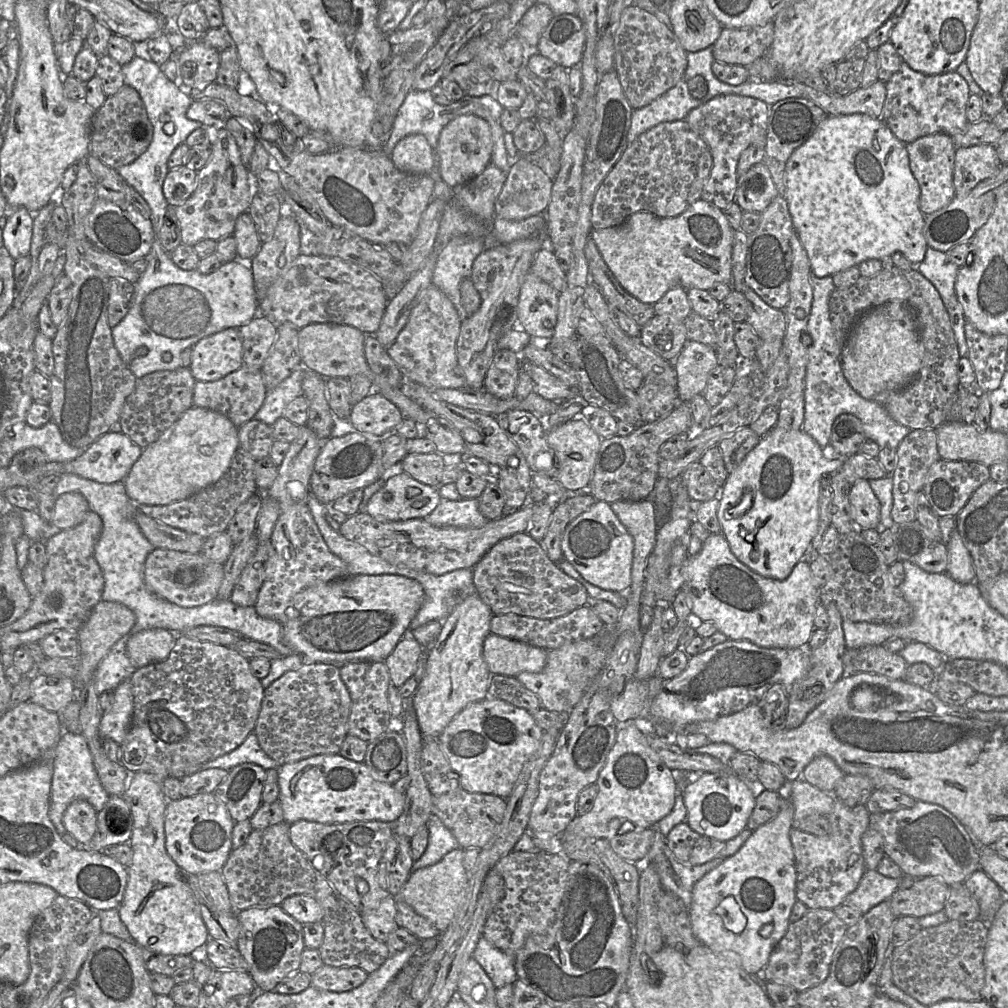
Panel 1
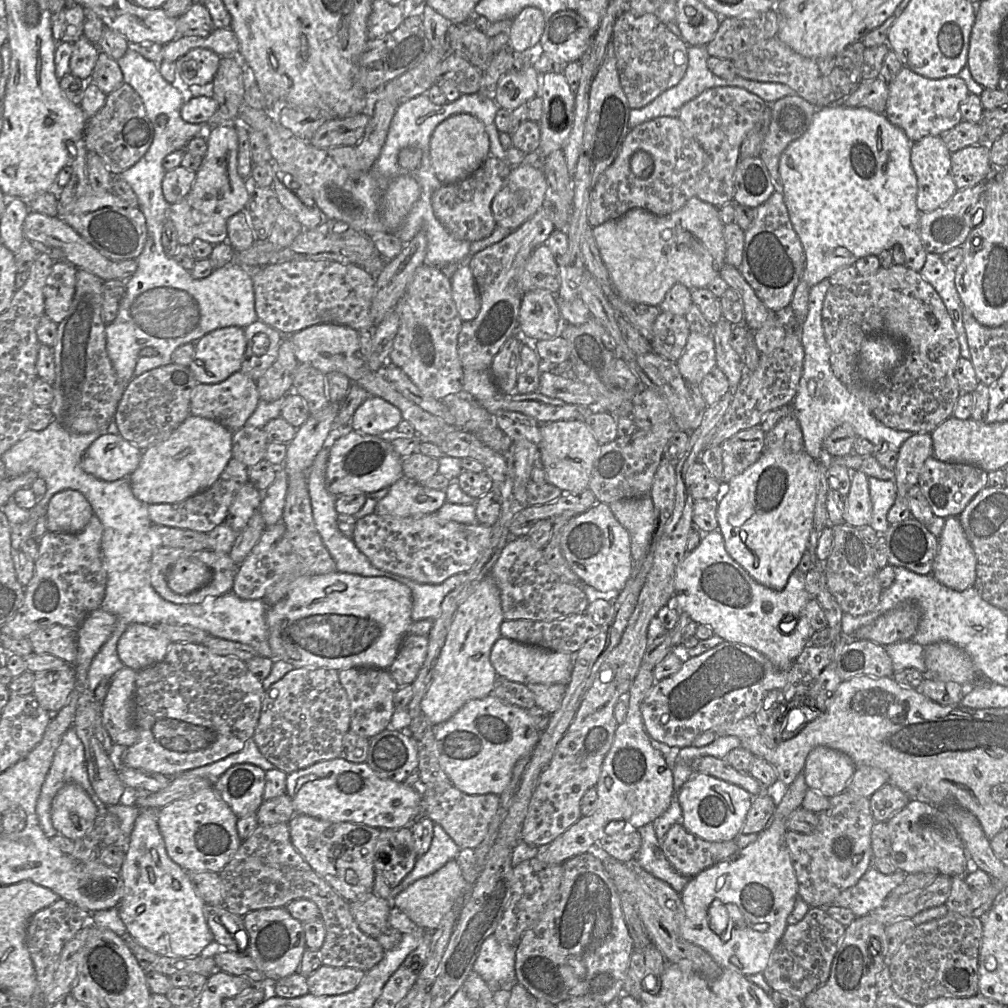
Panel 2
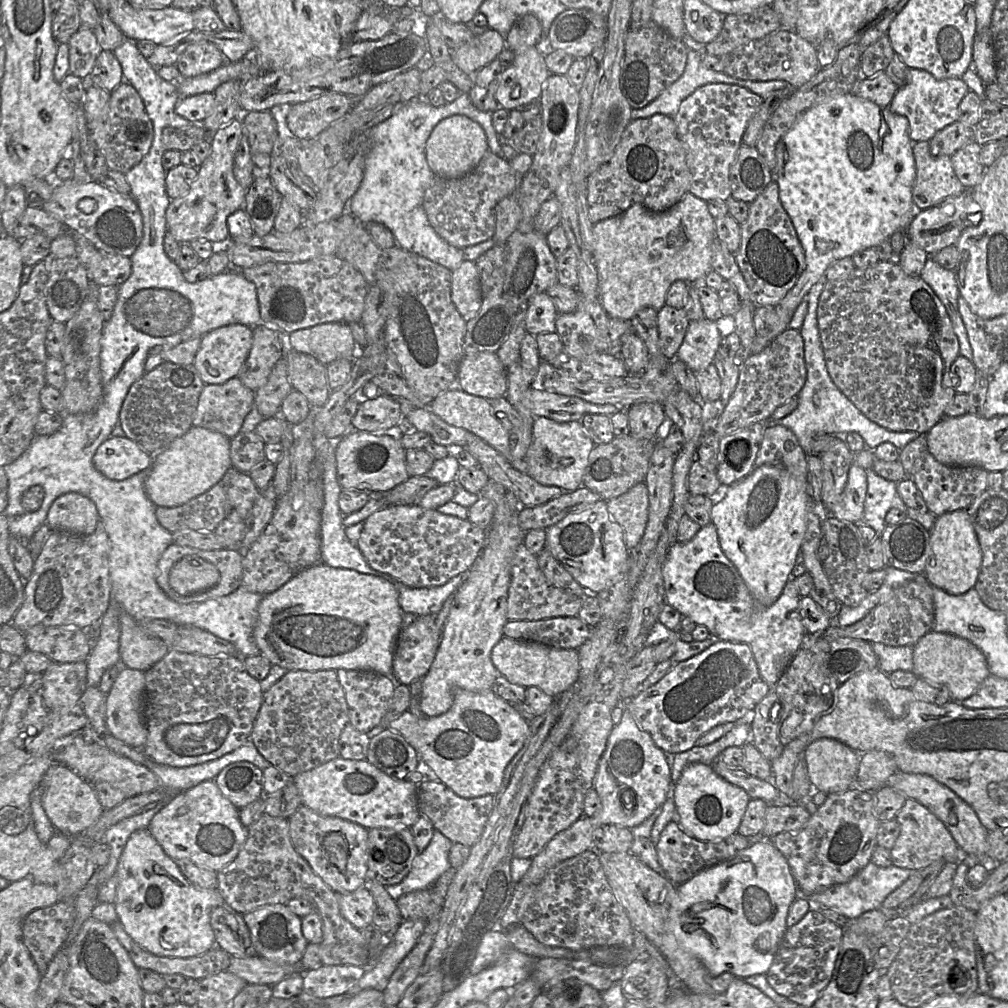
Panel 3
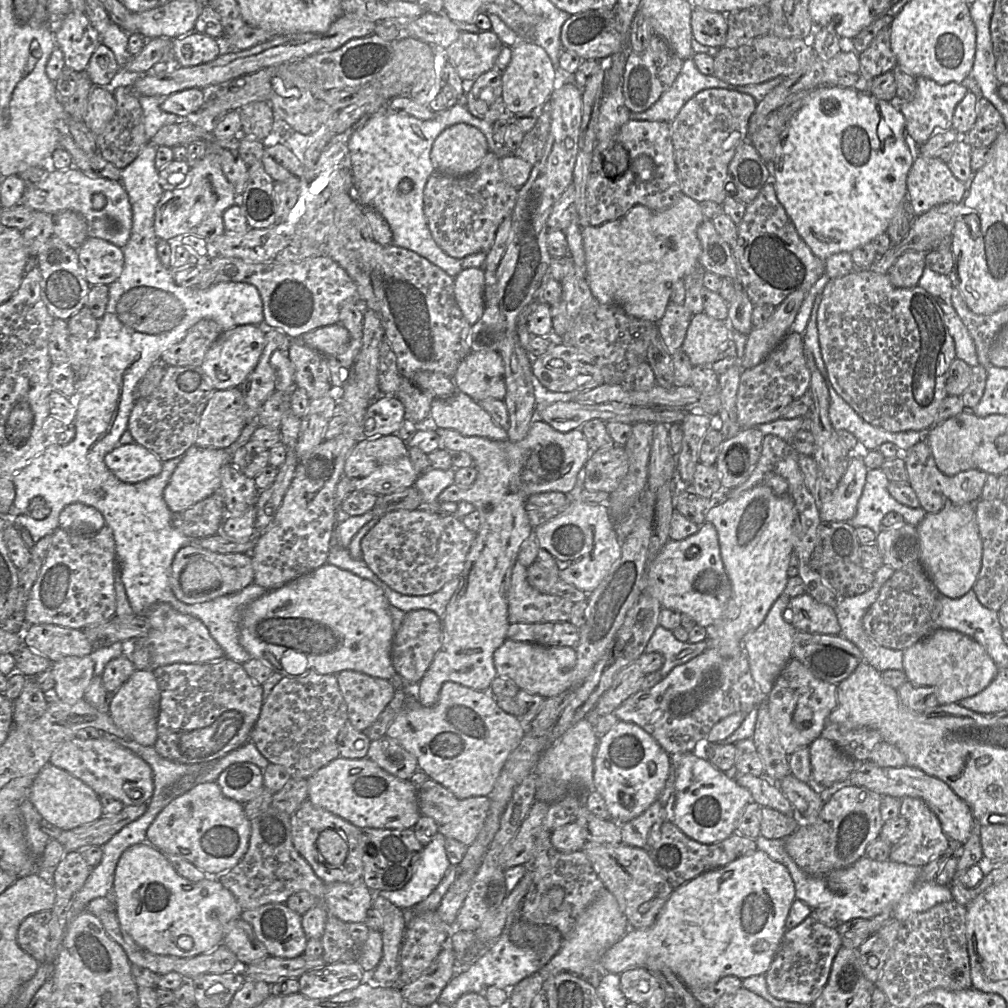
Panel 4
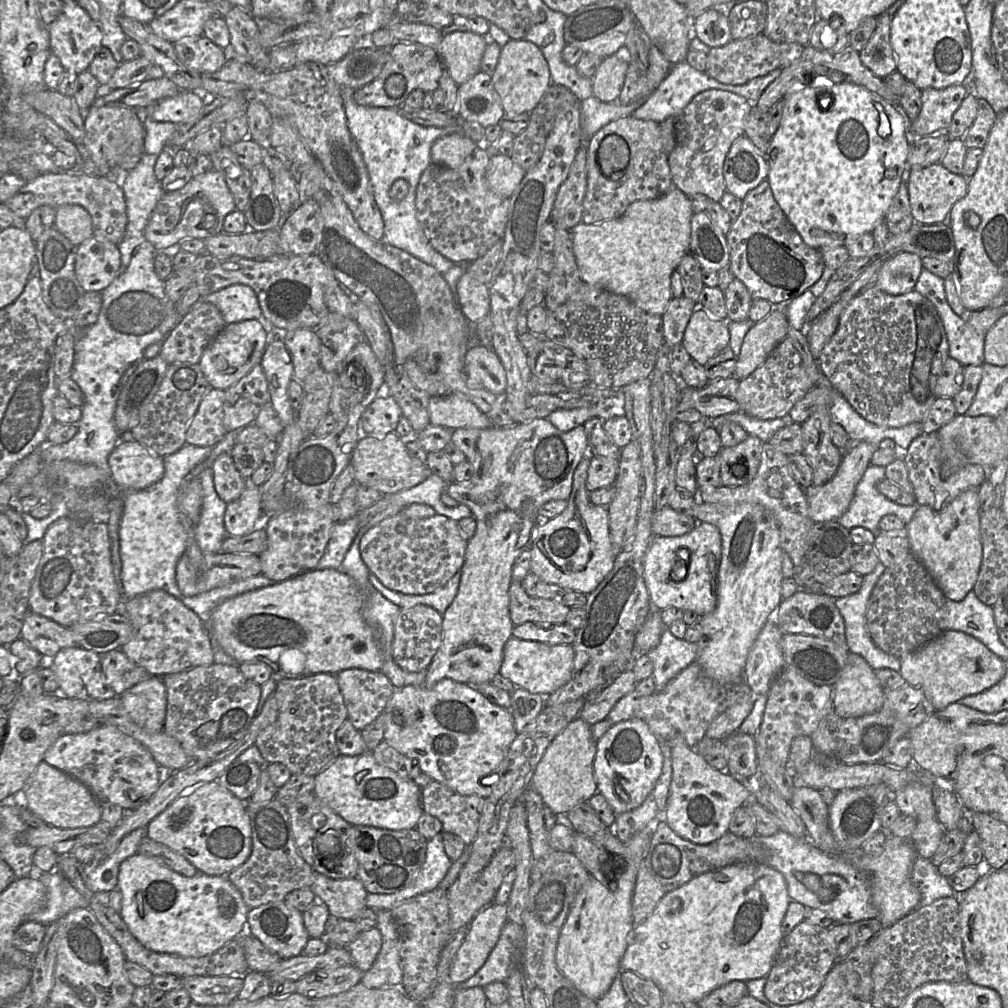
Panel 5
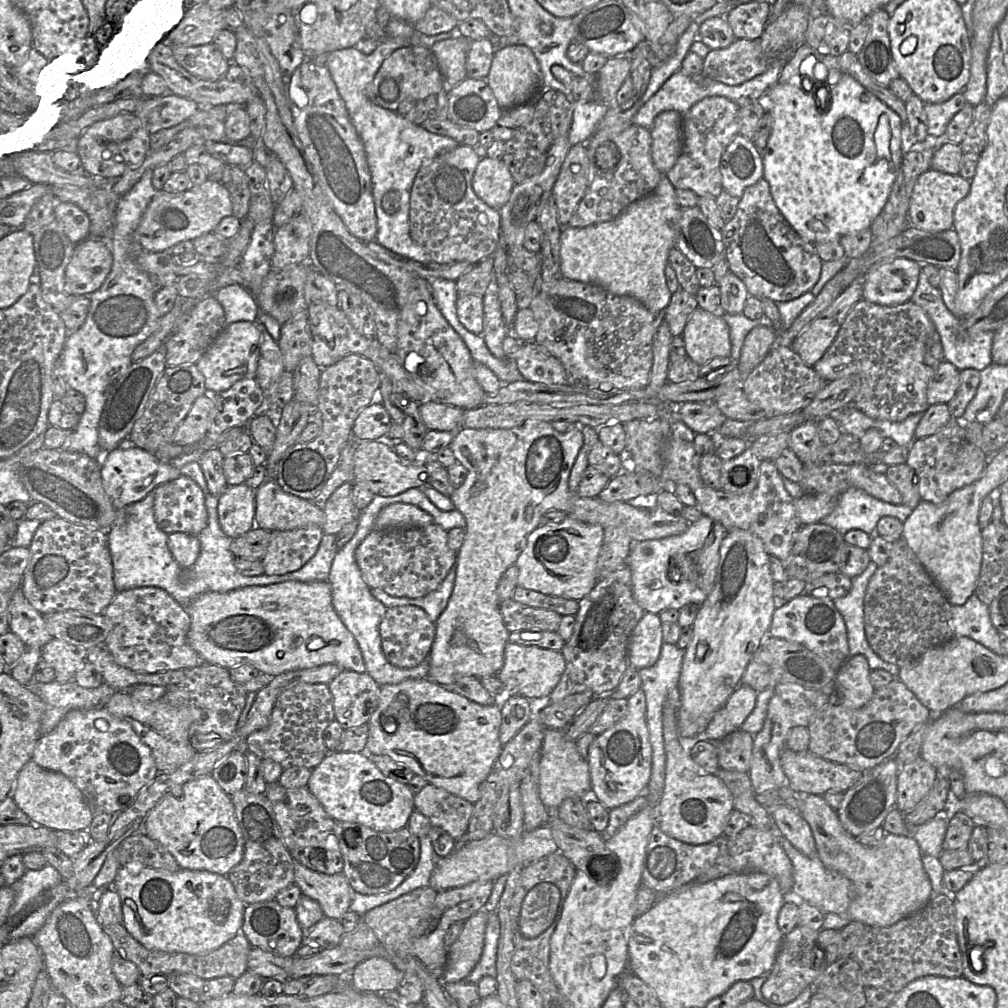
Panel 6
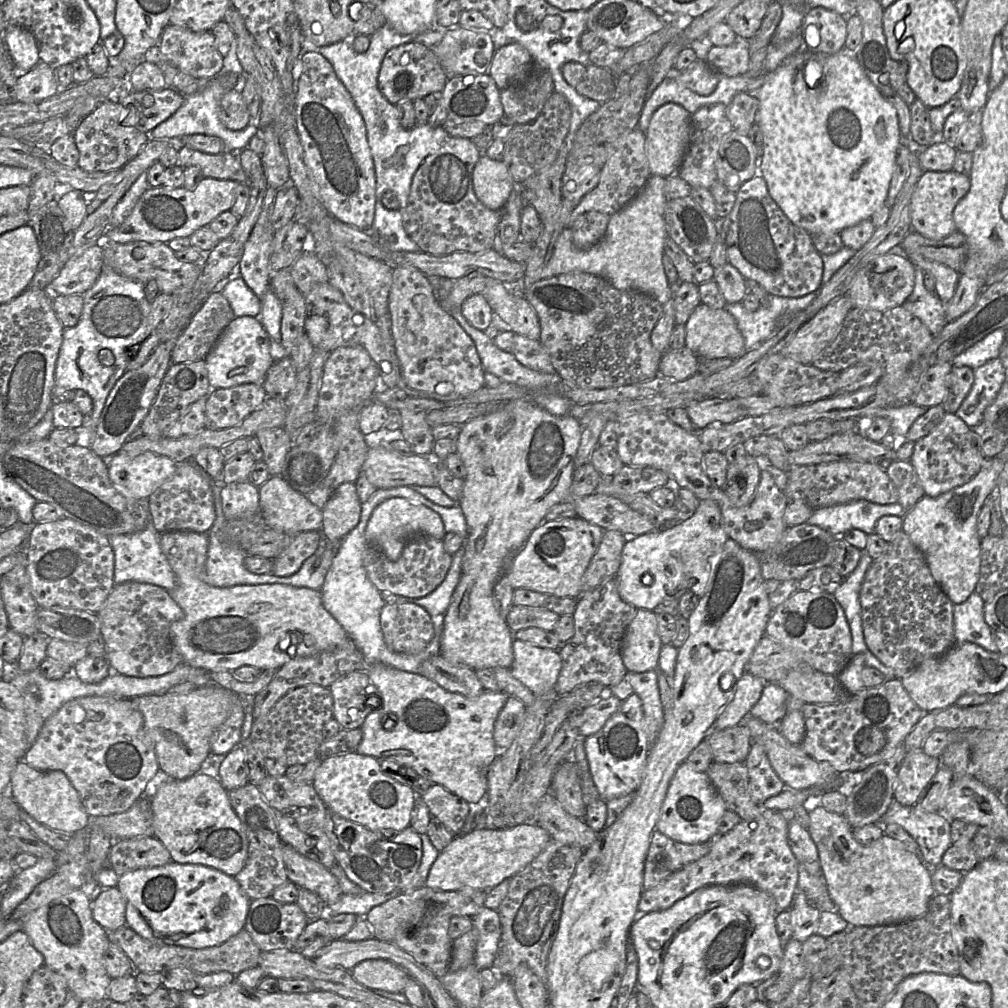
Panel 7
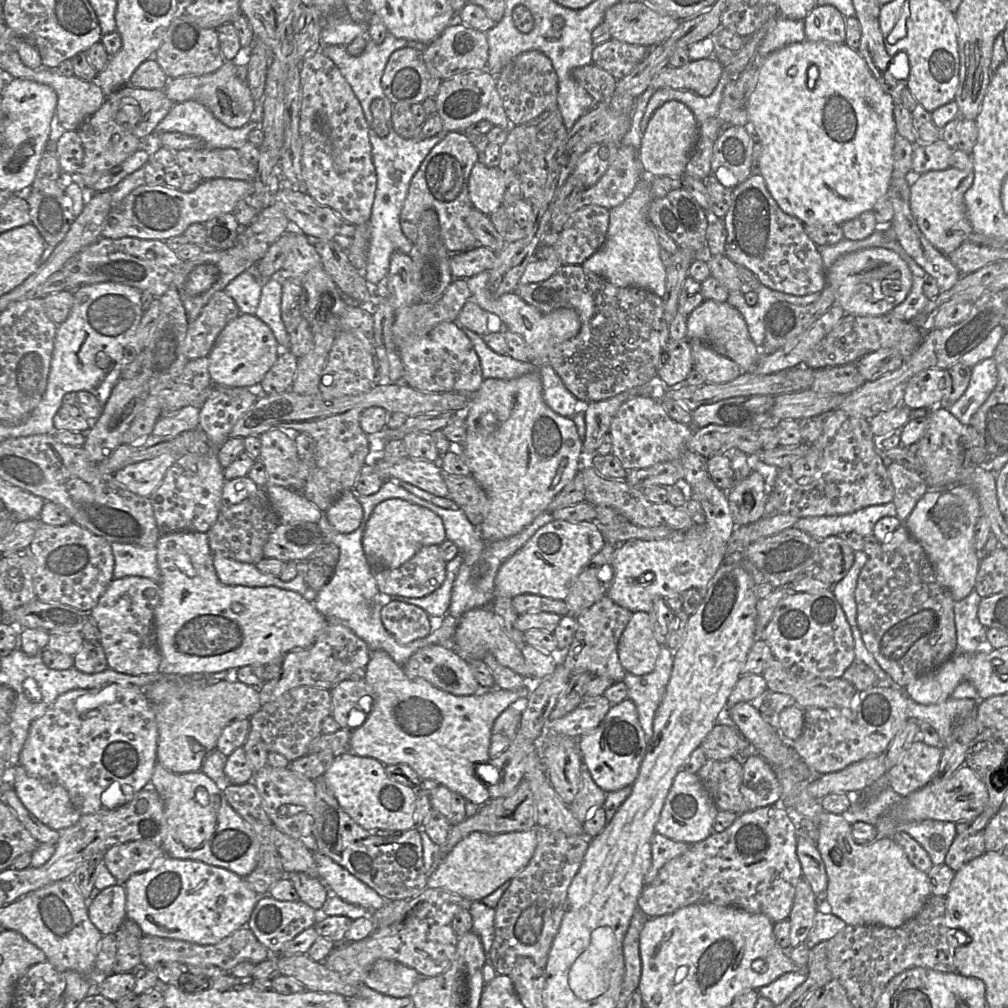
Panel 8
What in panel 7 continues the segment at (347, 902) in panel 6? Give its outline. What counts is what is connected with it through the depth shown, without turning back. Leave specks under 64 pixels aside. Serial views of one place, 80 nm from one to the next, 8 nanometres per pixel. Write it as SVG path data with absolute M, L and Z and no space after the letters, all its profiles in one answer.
M283 844L283 859L288 880L298 888L317 894L327 907L343 895L335 876L319 862L301 855L287 844Z

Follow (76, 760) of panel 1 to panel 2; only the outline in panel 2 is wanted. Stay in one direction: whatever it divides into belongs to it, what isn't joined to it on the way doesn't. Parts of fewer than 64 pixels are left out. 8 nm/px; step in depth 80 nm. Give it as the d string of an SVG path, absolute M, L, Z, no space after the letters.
M69 728L62 736L61 742L55 751L49 772L42 784L40 795L37 800L36 812L42 828L49 838L53 838L56 835L62 835L62 833L56 828L53 823L51 805L57 792L68 783L76 783L80 785L96 804L99 814L105 814L108 806L98 798L90 783L85 762L84 746L73 728Z

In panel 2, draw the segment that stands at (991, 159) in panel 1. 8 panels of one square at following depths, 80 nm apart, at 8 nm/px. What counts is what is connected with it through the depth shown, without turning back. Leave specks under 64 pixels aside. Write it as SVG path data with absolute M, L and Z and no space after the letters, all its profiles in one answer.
M979 143L952 153L951 171L957 190L986 181L993 172L989 145Z

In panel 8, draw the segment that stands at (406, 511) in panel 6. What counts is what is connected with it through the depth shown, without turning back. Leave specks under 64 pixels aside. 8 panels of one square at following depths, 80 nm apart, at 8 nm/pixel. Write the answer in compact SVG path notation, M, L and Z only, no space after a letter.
M387 499L379 503L366 523L362 537L363 550L372 569L398 568L422 547L440 545L446 533L441 518L431 510L402 499Z

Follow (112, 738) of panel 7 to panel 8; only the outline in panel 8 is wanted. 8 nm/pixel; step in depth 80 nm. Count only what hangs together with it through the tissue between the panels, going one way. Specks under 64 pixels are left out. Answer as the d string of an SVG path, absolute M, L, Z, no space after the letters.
M107 684L94 689L73 689L60 695L46 713L34 720L22 748L19 764L37 778L62 785L81 814L118 808L144 786L151 785L157 763L158 727L145 690L135 685Z

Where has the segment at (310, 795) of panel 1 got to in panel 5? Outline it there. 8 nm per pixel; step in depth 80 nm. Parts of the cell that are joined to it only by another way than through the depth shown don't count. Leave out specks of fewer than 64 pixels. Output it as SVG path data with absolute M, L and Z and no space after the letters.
M369 752L358 756L339 755L326 769L314 776L313 793L350 825L389 830L411 829L417 826L424 812L421 789L417 784L379 765Z

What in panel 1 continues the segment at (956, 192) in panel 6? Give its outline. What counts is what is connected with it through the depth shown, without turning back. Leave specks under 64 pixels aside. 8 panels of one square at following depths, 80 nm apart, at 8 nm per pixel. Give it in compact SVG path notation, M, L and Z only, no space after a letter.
M937 133L918 138L906 144L909 167L920 188L919 208L923 215L930 215L946 207L955 197L953 173L956 146L952 137Z

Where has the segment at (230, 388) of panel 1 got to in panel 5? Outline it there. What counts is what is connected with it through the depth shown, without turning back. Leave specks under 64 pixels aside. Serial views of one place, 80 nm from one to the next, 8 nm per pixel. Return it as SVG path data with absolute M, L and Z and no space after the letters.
M215 388L205 394L187 429L186 444L213 447L224 438L225 396L225 390Z

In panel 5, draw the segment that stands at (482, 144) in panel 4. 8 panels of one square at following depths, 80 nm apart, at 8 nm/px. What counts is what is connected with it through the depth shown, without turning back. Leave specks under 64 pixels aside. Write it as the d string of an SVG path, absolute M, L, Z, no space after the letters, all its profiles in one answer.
M463 133L441 137L431 147L431 163L451 169L458 168L477 147L478 144Z

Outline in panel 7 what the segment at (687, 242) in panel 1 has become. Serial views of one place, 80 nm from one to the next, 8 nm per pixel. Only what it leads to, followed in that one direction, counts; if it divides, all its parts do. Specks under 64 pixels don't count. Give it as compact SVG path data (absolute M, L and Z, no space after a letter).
M651 175L639 193L620 211L610 216L605 235L588 249L575 247L571 228L564 228L538 281L581 271L606 279L616 289L642 291L653 296L661 305L666 303L673 288L667 280L662 262L664 243L668 236L664 221L664 210L668 202L664 193L665 180L666 177Z

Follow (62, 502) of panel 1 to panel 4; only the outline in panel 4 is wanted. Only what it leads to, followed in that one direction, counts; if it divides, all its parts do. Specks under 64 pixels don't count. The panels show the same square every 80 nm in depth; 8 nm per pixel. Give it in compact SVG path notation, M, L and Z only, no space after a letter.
M82 503L67 505L59 515L59 528L83 534L94 534L106 525L103 515Z

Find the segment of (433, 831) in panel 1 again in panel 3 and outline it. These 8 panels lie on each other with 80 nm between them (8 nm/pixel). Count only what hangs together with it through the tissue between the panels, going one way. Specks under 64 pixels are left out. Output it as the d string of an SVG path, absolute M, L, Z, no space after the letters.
M434 830L433 837L426 849L416 856L412 869L403 881L385 887L391 898L397 901L401 896L432 887L436 881L451 868L449 852L452 842L441 832Z

